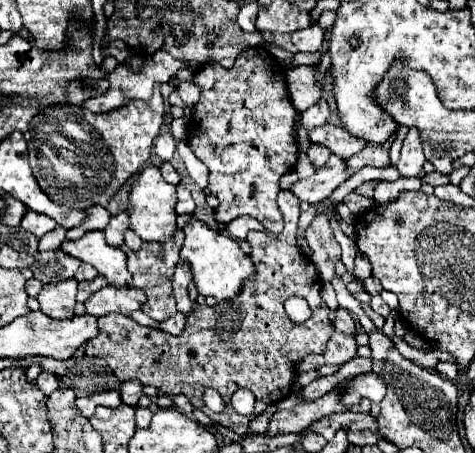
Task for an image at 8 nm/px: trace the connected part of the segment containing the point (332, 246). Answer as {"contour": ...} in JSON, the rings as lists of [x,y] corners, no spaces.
{"contour":[[[334,210],[318,214],[306,230],[306,240],[312,250],[312,264],[324,282],[334,278],[334,264],[340,260],[340,244],[336,242],[328,224],[332,212]]]}

